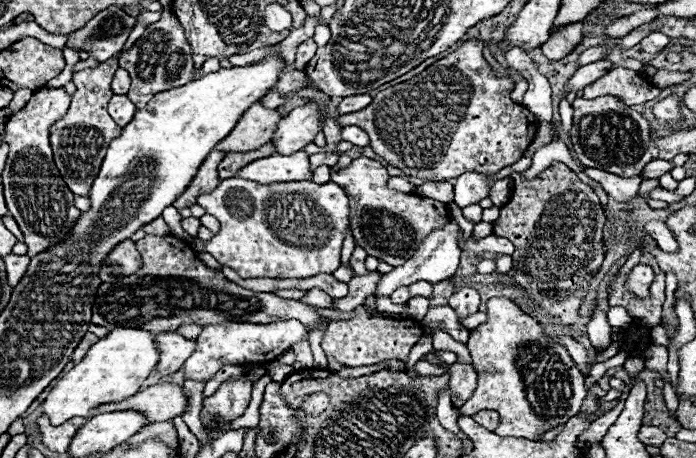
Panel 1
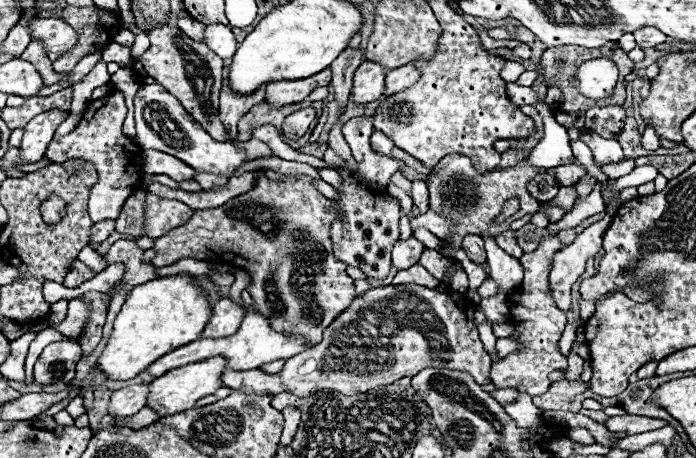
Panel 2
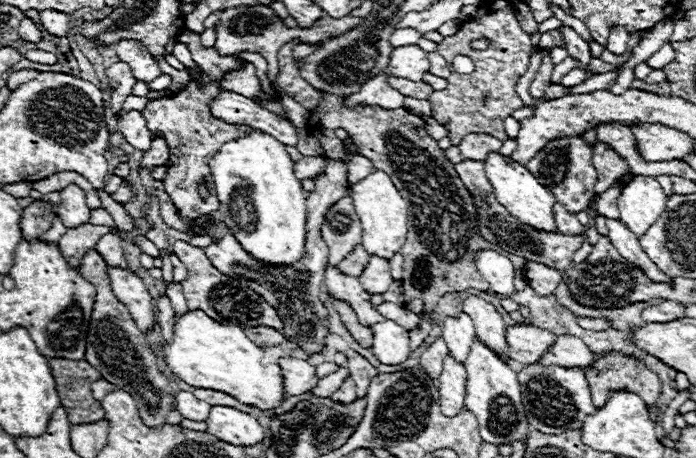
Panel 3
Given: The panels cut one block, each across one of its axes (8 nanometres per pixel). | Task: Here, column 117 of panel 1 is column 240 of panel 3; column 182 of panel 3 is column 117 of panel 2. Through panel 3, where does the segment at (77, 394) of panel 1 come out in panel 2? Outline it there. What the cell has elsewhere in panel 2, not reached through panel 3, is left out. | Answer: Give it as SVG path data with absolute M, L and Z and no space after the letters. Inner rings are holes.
M188 274L164 276L146 284L138 284L132 288L122 310L118 312L108 344L102 350L96 366L110 380L130 380L144 372L152 360L164 356L164 352L172 352L172 348L180 348L180 344L198 340L210 316L212 306L194 284L194 278Z

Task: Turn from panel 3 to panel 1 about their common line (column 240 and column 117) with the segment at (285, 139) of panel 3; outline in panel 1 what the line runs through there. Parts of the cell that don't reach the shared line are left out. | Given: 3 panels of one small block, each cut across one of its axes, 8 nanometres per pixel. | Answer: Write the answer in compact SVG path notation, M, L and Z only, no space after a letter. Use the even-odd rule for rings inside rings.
M112 96L110 104L108 104L108 112L118 126L124 126L124 124L128 124L128 120L132 120L132 116L136 114L136 108L128 100L128 96Z

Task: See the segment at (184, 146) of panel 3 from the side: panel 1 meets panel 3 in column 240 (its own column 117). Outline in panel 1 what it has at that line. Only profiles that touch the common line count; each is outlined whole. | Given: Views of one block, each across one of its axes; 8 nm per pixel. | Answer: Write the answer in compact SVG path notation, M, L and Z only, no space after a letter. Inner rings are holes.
M112 58L102 62L98 68L74 72L72 82L76 84L76 92L72 94L70 108L66 116L60 118L50 128L50 146L56 168L76 196L88 196L88 188L92 186L92 180L98 176L100 160L104 160L104 152L110 140L120 136L120 126L106 112L108 100L112 98L110 82L116 70L118 70L118 60Z

